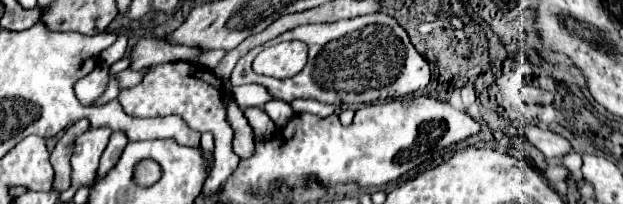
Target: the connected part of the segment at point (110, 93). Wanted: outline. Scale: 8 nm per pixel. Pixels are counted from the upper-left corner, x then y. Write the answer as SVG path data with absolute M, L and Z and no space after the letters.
M112 76L110 82L108 82L108 88L104 90L104 94L102 94L98 100L92 102L92 106L100 106L100 104L106 104L108 100L114 100L114 98L118 96L118 92L120 92L120 88L118 88L118 84L116 84L116 78Z

